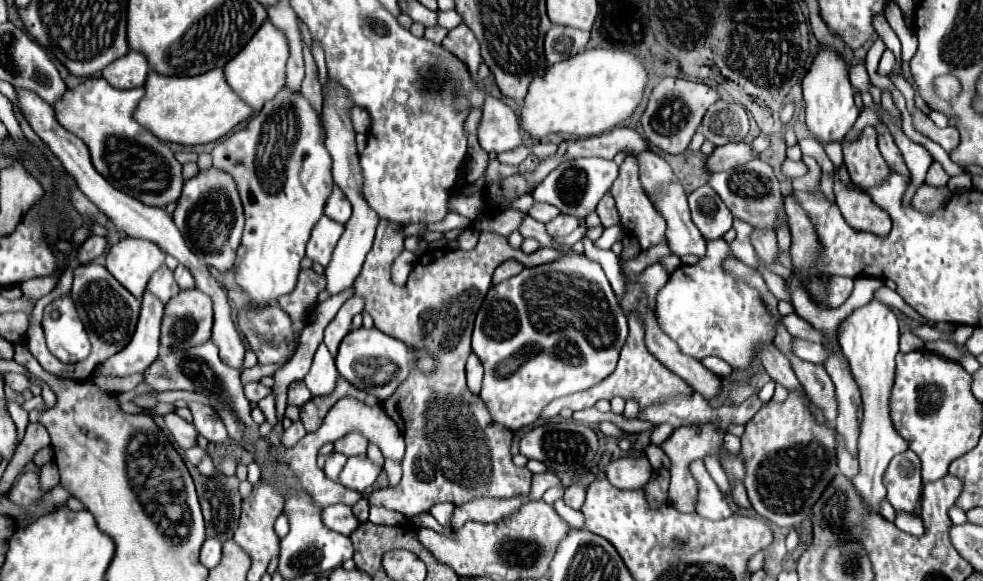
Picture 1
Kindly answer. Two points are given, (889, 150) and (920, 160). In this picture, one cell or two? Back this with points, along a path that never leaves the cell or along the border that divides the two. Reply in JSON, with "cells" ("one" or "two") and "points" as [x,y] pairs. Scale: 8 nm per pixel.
{"cells":"two","points":[[886,122],[911,172],[911,178],[909,179]]}

